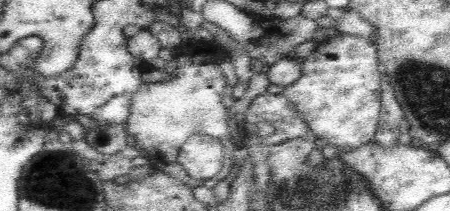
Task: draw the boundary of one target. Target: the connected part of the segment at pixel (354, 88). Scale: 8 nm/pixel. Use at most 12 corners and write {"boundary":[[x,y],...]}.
{"boundary":[[320,37],[281,92],[341,151],[374,140],[377,46]]}

